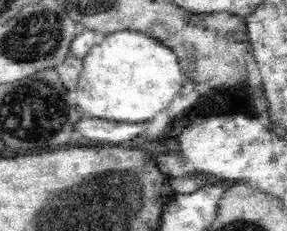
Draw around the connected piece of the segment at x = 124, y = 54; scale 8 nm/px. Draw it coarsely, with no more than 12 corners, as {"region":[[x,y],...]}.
{"region":[[149,33],[104,34],[73,92],[83,119],[153,119],[187,79]]}

